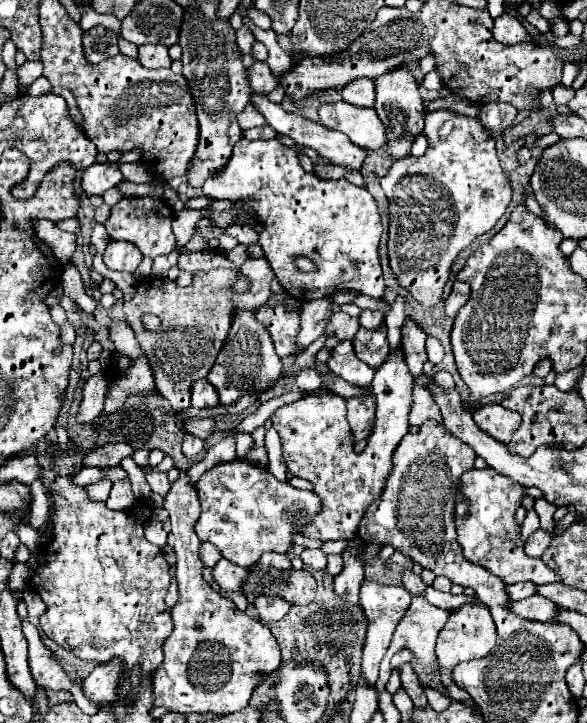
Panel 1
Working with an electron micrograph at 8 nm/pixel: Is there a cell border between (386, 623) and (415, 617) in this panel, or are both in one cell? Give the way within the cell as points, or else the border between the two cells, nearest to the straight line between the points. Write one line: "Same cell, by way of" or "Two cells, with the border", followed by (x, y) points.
Two cells, with the border (374, 687), (379, 677), (381, 662), (392, 642), (394, 631), (398, 623), (404, 618), (412, 602), (411, 594), (403, 586)

